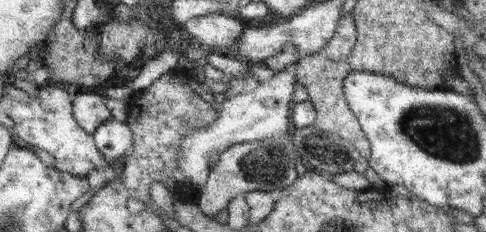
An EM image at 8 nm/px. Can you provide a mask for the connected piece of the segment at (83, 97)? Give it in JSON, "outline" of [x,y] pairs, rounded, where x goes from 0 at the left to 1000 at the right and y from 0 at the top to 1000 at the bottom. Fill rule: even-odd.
{"outline":[[[152,397],[150,509],[177,573],[191,578],[228,504],[230,491],[216,457],[216,414],[191,397]]]}

